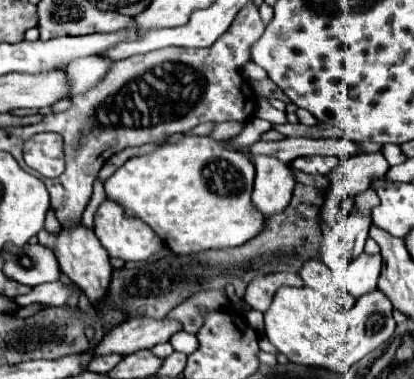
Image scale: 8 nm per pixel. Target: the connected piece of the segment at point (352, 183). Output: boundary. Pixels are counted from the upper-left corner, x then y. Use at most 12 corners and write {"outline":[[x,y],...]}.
{"outline":[[356,154],[328,174],[332,194],[320,230],[336,224],[342,198],[356,196],[388,172],[386,158]]}

